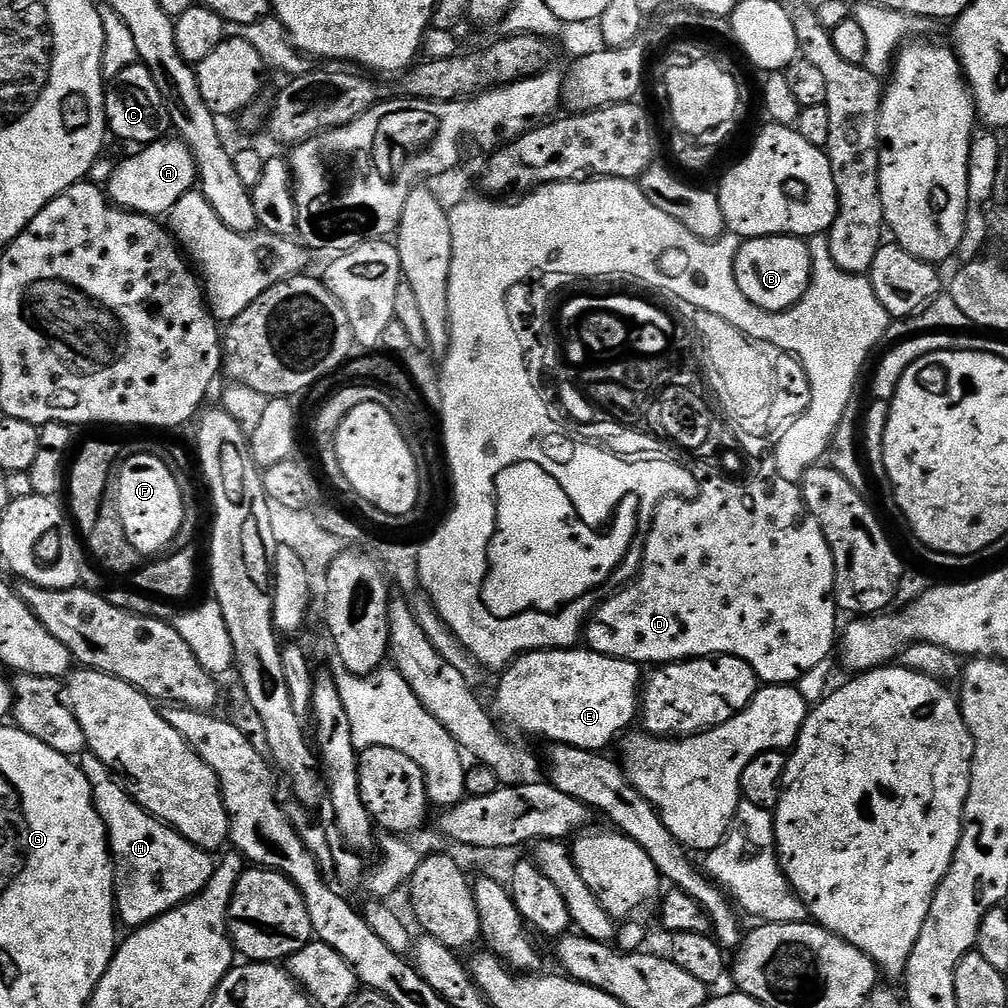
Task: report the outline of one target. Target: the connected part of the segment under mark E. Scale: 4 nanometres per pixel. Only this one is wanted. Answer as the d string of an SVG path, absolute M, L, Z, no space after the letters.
M584 646L544 648L540 652L526 652L517 656L499 676L496 697L493 698L492 704L490 703L495 719L505 729L513 728L524 736L541 736L552 744L569 744L591 752L607 749L607 744L616 735L619 737L625 730L633 727L632 719L637 719L640 710L641 665L617 656L598 654Z

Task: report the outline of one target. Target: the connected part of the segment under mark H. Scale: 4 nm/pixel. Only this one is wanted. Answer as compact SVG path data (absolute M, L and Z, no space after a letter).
M93 752L80 753L78 763L92 787L94 806L108 831L112 867L116 869L116 910L121 925L135 930L170 909L200 895L212 881L214 860L174 828L151 816L137 804L123 783Z

